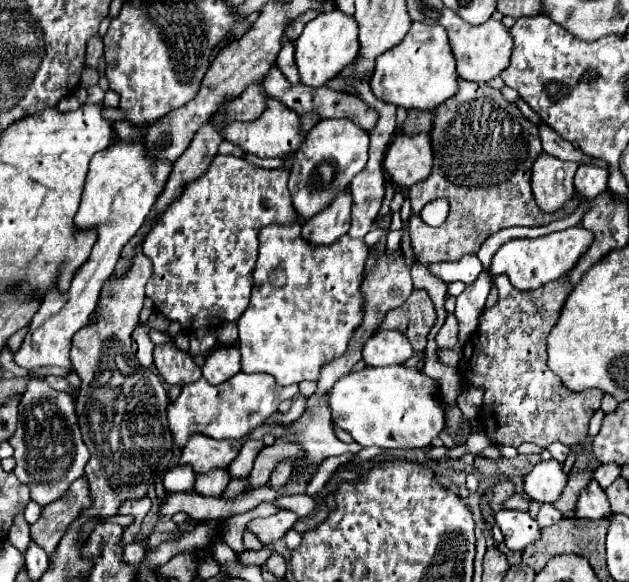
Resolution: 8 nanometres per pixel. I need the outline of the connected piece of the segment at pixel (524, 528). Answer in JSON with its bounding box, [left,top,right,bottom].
[496,510,540,550]

